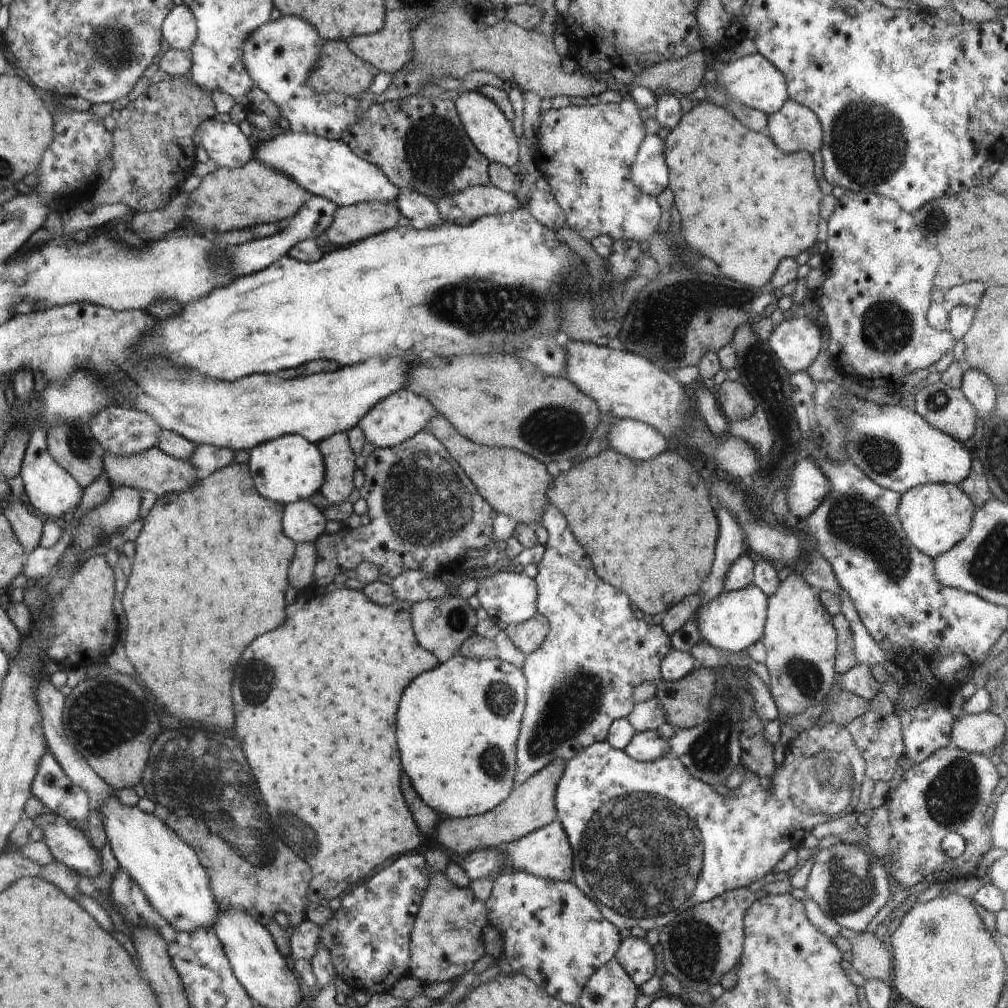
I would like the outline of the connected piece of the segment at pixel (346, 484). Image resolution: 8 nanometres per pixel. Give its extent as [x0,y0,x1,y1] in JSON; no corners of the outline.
[317,433,356,505]

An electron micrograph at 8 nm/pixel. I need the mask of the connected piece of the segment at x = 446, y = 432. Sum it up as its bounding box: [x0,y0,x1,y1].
[428,414,550,525]

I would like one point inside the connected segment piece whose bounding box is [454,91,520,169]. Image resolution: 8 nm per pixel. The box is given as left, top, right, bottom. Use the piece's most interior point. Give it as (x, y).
(489, 126)

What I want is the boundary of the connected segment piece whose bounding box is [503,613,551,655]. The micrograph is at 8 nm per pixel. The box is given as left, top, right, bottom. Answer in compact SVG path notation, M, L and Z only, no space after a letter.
M540 613L522 624L506 624L503 629L510 642L525 655L540 648L551 632L549 619Z

